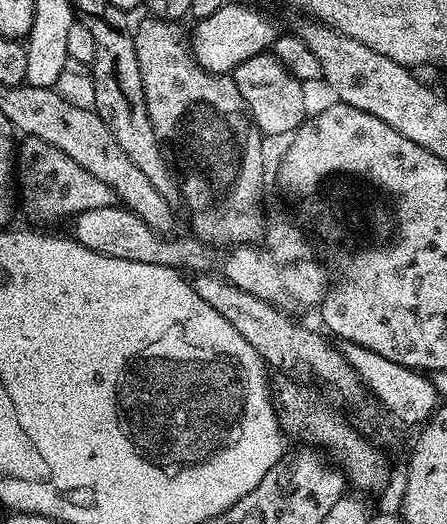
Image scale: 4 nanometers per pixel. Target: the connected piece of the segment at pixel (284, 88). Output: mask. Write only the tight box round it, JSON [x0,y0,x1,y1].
[232,52,306,139]

